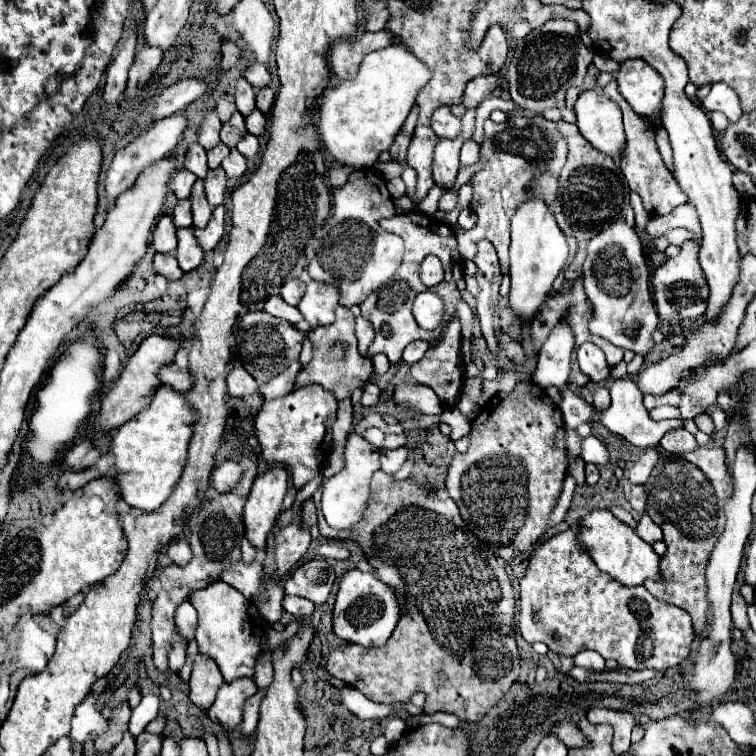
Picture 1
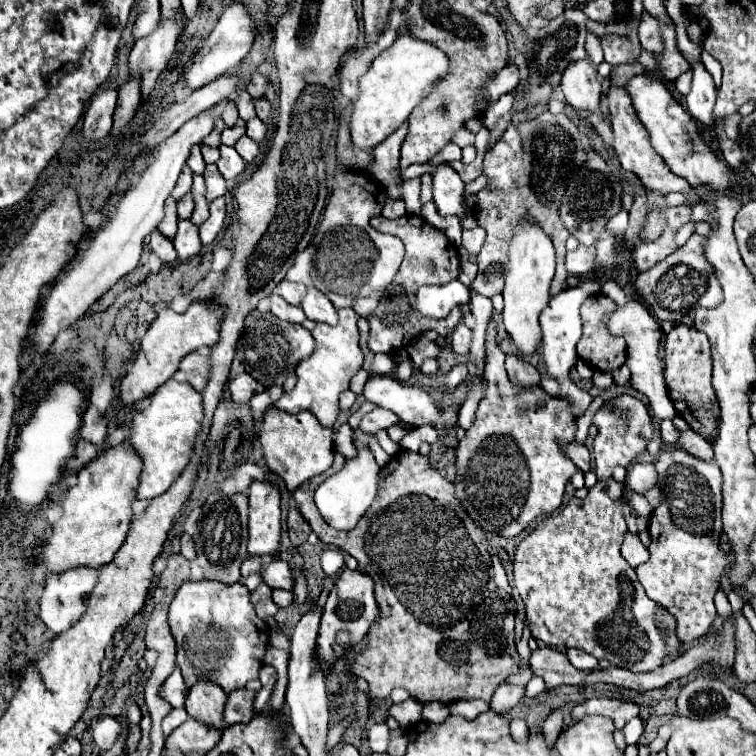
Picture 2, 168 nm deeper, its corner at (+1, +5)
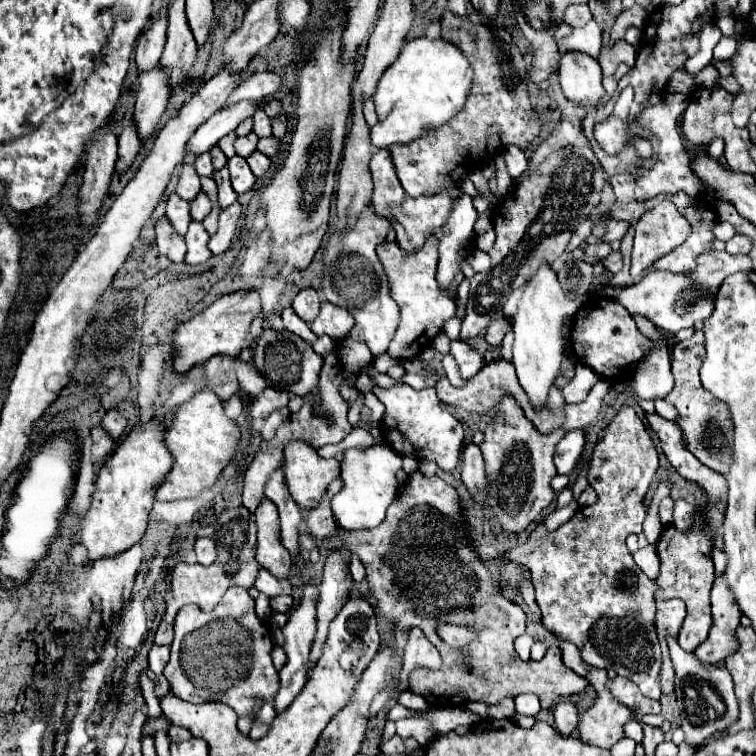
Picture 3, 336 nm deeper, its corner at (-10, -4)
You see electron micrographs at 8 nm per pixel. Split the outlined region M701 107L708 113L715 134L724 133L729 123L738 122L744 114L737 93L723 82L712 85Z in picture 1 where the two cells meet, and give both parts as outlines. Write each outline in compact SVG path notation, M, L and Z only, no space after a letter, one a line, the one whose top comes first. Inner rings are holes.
M723 82L712 85L711 91L703 99L701 107L706 113L723 112L730 123L738 122L738 119L744 114L737 93Z
M718 111L710 112L708 113L708 116L710 118L715 134L724 133L724 130L727 129L730 123L727 116L725 116L723 112Z

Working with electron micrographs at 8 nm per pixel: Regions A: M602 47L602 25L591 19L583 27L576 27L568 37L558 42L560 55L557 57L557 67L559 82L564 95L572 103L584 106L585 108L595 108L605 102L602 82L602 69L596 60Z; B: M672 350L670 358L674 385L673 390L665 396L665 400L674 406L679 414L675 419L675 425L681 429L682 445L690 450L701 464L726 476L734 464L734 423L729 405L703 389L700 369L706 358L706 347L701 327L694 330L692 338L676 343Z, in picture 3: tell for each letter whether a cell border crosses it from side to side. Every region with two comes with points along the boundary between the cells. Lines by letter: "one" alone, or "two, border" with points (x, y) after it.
A: two, border (560, 53), (568, 50), (577, 50), (592, 55), (595, 58)
B: one

